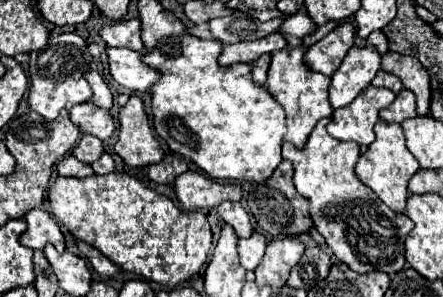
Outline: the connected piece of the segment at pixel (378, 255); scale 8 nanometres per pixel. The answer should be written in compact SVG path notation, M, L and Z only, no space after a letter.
M331 117L319 121L303 149L293 147L293 143L285 143L281 155L293 163L293 183L297 191L309 199L313 225L327 239L335 257L357 273L383 271L387 275L395 275L405 265L403 245L407 233L413 229L413 221L407 215L391 211L357 179L353 169L359 161L359 145L331 137L325 129L329 121Z

